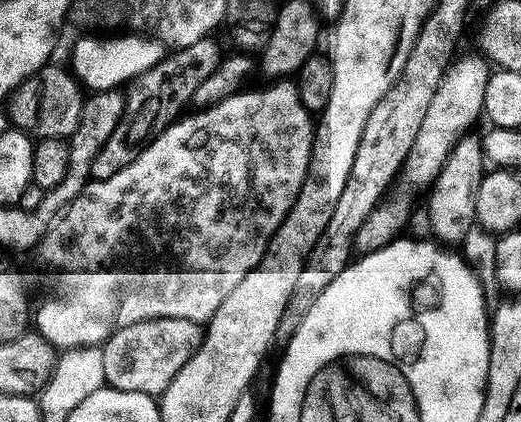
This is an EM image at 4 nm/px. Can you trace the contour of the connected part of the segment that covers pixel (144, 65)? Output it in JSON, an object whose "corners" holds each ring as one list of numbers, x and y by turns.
{"corners":[[126,32,121,36,82,36,74,46,74,67,72,73,87,91,97,92,99,90,112,90,121,87,121,82,129,83,137,79,138,75,146,70,151,70,158,62,167,57,168,50,157,38,143,36,137,32]]}

